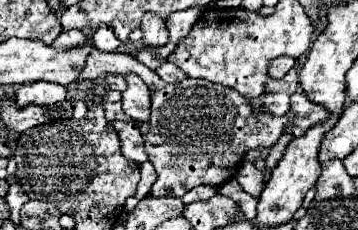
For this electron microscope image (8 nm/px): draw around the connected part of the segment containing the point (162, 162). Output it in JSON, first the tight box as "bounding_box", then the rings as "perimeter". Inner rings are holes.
{"bounding_box":[79,51,329,197],"perimeter":[[[91,51],[79,81],[95,79],[99,75],[139,75],[151,91],[151,121],[149,133],[145,135],[145,151],[157,171],[157,181],[151,187],[153,197],[183,197],[197,185],[221,187],[225,181],[235,177],[239,161],[245,153],[257,147],[273,147],[279,137],[291,127],[293,137],[301,137],[309,127],[321,123],[329,113],[311,103],[305,93],[291,97],[291,107],[283,117],[267,113],[263,107],[253,109],[251,101],[243,99],[235,89],[225,89],[219,83],[205,79],[183,79],[181,83],[169,85],[157,77],[155,71],[143,67],[135,57],[127,53],[103,53]]]}

